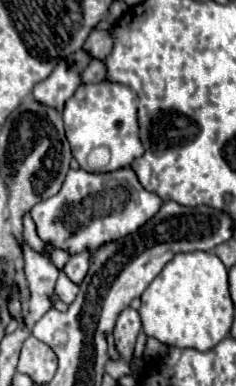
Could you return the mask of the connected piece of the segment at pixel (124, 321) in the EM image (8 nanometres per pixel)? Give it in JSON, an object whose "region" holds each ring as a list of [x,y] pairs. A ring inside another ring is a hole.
{"region":[[[132,307],[122,311],[122,315],[118,317],[116,327],[114,327],[114,347],[120,355],[120,359],[124,359],[128,363],[134,359],[134,343],[136,343],[140,329],[142,329],[142,323],[140,323],[138,311],[134,311]]]}

